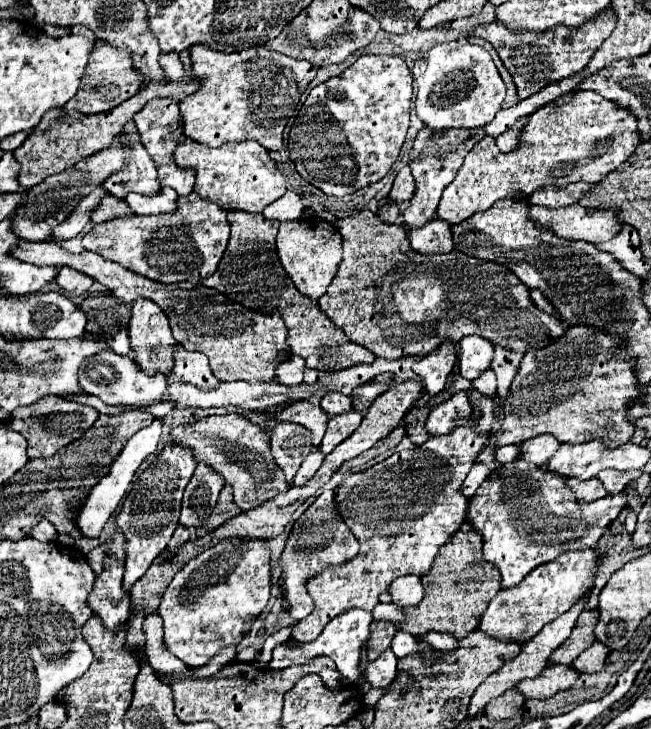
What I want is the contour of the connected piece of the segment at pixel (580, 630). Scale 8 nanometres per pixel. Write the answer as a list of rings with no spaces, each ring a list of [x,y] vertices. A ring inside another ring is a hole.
[[[583,610],[571,636],[551,654],[549,662],[551,664],[573,664],[573,660],[595,642],[593,628],[597,622],[599,622],[597,610]]]

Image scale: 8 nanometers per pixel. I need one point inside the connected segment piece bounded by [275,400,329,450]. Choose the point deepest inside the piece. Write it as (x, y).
(307, 413)

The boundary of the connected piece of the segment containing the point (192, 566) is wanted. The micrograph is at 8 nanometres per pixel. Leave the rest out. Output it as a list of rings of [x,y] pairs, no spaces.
[[[231,538],[189,560],[173,578],[159,604],[165,622],[165,646],[189,668],[203,666],[219,648],[239,644],[245,626],[257,618],[269,600],[271,566],[265,540]]]

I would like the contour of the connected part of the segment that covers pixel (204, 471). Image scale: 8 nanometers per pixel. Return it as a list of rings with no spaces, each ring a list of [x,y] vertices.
[[[197,464],[193,478],[189,480],[181,506],[181,524],[187,528],[199,528],[207,522],[209,512],[215,508],[223,478],[207,464]]]

